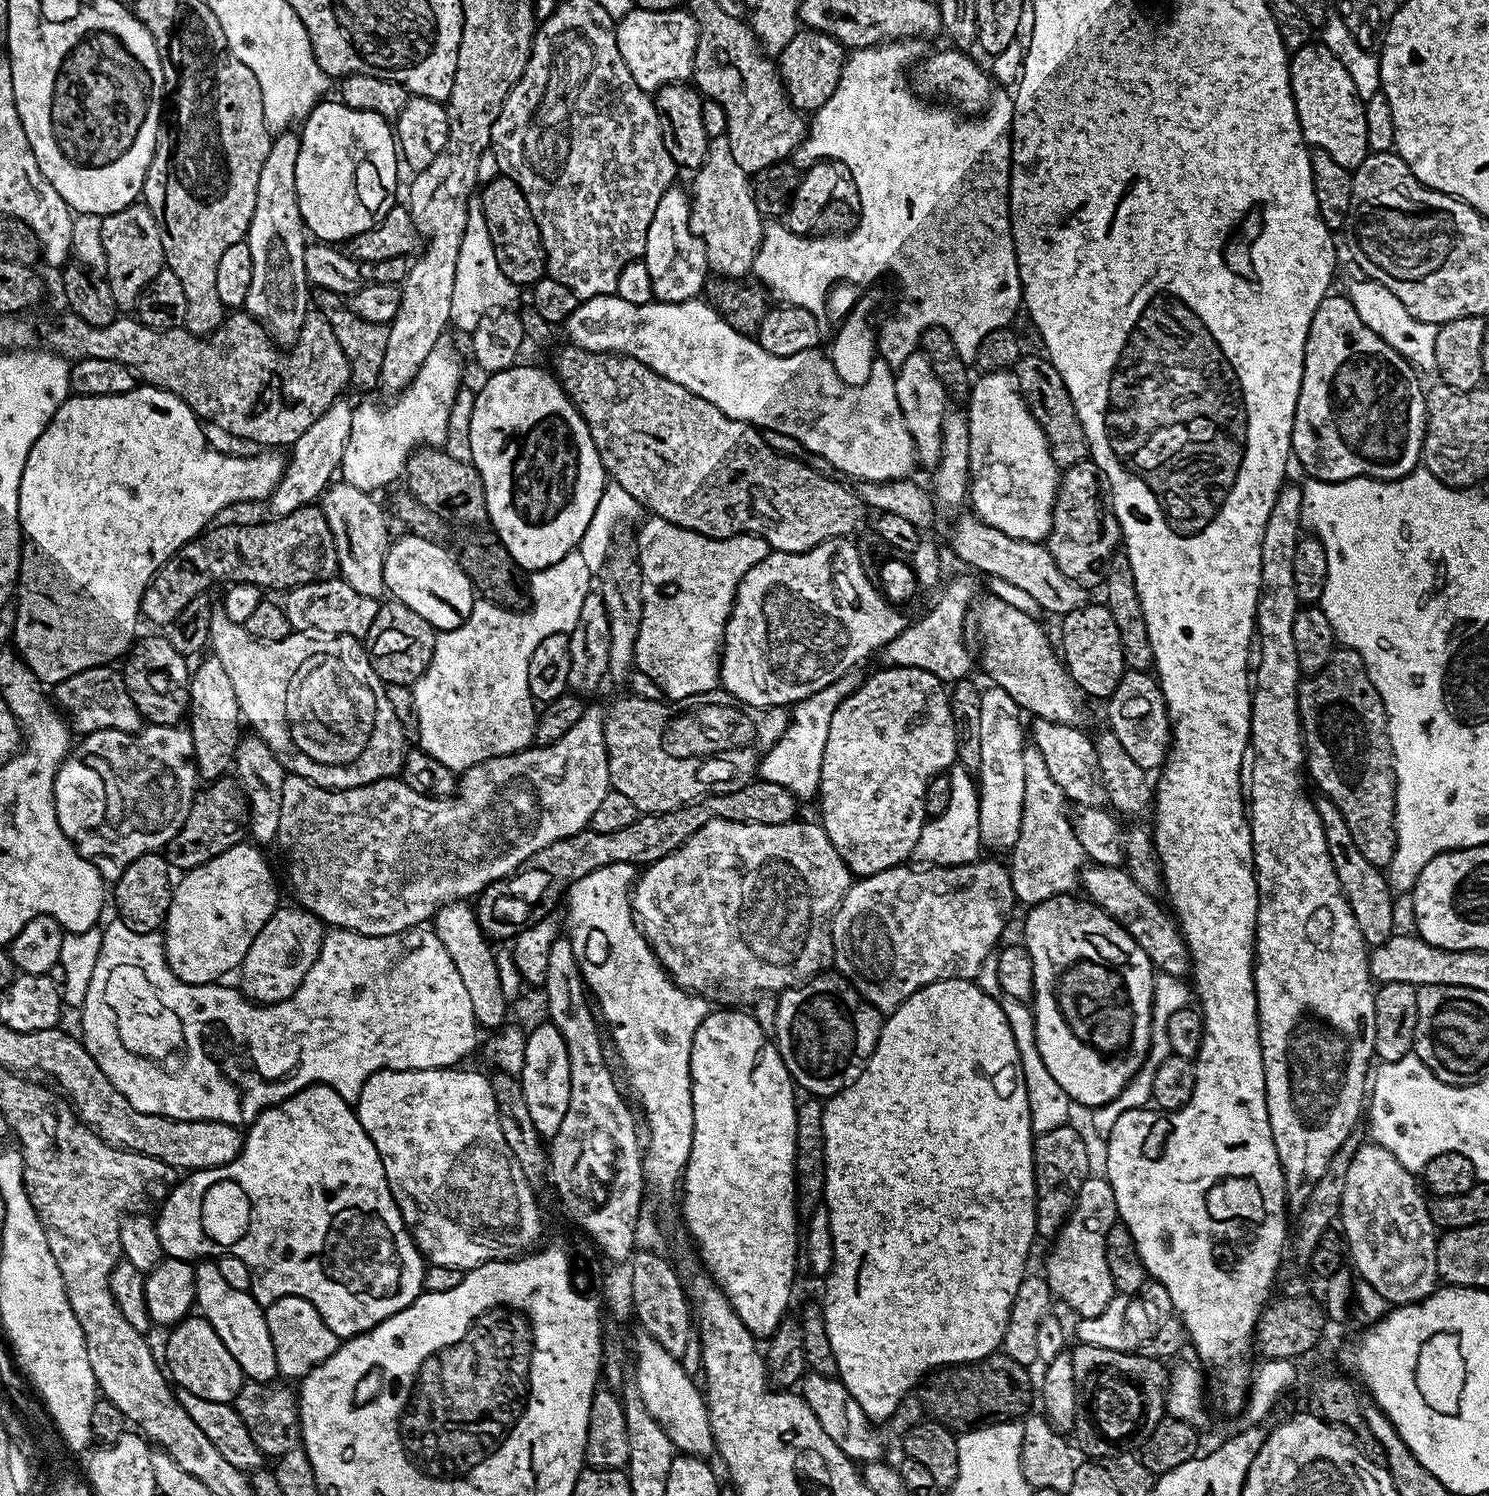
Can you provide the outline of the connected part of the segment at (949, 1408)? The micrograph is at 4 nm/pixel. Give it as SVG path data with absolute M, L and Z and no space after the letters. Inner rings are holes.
M997 1350L968 1364L949 1364L929 1375L919 1385L918 1395L925 1413L953 1434L963 1434L986 1424L1016 1422L1029 1411L1034 1400L1034 1376L1025 1365Z

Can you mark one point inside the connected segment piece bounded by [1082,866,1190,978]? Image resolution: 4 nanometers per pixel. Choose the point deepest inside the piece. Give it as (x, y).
(1114, 891)

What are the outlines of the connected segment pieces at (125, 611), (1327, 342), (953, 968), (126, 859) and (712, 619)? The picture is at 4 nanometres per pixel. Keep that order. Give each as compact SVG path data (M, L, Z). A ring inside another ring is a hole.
M137 386L132 392L127 392L121 396L78 396L69 395L68 399L62 402L62 406L58 406L58 410L54 414L54 418L42 430L42 434L38 434L38 442L34 442L34 446L30 446L30 454L26 458L26 466L22 470L22 482L18 490L18 518L20 519L20 530L22 533L22 547L20 549L20 574L18 577L18 599L16 604L16 625L12 628L12 640L15 651L18 653L19 659L27 664L32 673L36 675L45 685L55 686L62 683L66 678L70 678L74 674L78 674L82 670L90 670L101 666L111 665L112 660L119 661L131 649L134 641L137 639L136 627L142 624L140 615L140 603L142 602L142 594L148 591L148 583L160 571L161 566L169 560L175 552L181 548L191 545L213 523L212 520L227 504L244 504L247 500L264 500L267 501L271 497L272 491L278 486L280 480L284 477L284 469L286 467L285 457L280 457L276 450L260 450L257 456L227 456L224 452L219 452L216 448L208 445L208 436L204 433L205 425L199 416L193 412L189 404L187 404L181 396L176 396L173 392L168 392L165 388L153 388L151 386Z
M1347 295L1342 296L1325 296L1323 302L1314 310L1314 318L1310 322L1308 331L1308 341L1304 347L1304 373L1302 374L1302 386L1298 394L1298 406L1294 414L1294 426L1292 427L1292 450L1295 459L1300 459L1304 463L1307 474L1314 480L1325 480L1327 484L1333 484L1339 480L1347 480L1349 476L1375 476L1378 480L1400 480L1404 476L1414 471L1421 463L1420 451L1426 448L1426 433L1428 430L1428 402L1426 399L1426 388L1420 385L1421 377L1417 369L1398 350L1394 350L1385 340L1378 338L1362 318L1358 318L1358 310L1354 310L1352 301ZM1372 416L1372 460L1363 460L1360 457L1360 447L1363 446L1364 436L1368 432L1368 419Z
M979 858L970 864L954 865L952 867L917 866L918 868L904 868L905 866L897 866L895 868L887 868L873 876L857 879L855 881L856 885L853 888L851 885L845 891L830 920L832 945L834 946L834 954L832 955L834 968L839 975L843 976L864 997L865 1001L874 1005L877 1013L887 1014L893 1012L898 1005L906 1002L906 998L910 998L910 994L914 994L928 984L933 984L936 980L955 980L959 978L975 981L981 975L982 969L980 967L983 966L984 959L987 958L988 954L990 956L997 945L1001 943L1001 941L999 942L1000 935L1004 932L1004 916L1000 913L1000 904L996 900L1011 901L1013 899L1011 871L1005 865L1003 868L996 861L999 859L988 859L992 860Z
M148 724L135 732L116 731L113 728L94 731L87 733L83 740L80 748L88 754L87 761L94 765L104 783L105 812L103 822L95 830L83 831L74 843L80 856L92 862L105 883L115 884L131 862L144 854L163 849L185 824L198 786L193 738L189 729L180 724Z
M653 516L639 527L637 541L643 608L635 642L635 669L650 677L659 686L661 693L672 702L713 691L719 685L718 657L725 624L736 598L736 588L746 572L758 562L764 561L772 549L761 536L744 533L726 539L712 539Z

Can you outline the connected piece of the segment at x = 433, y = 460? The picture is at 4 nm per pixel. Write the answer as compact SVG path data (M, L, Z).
M428 446L409 459L406 469L406 488L414 498L442 519L458 524L480 524L488 520L486 490L475 464L450 458L440 446Z

